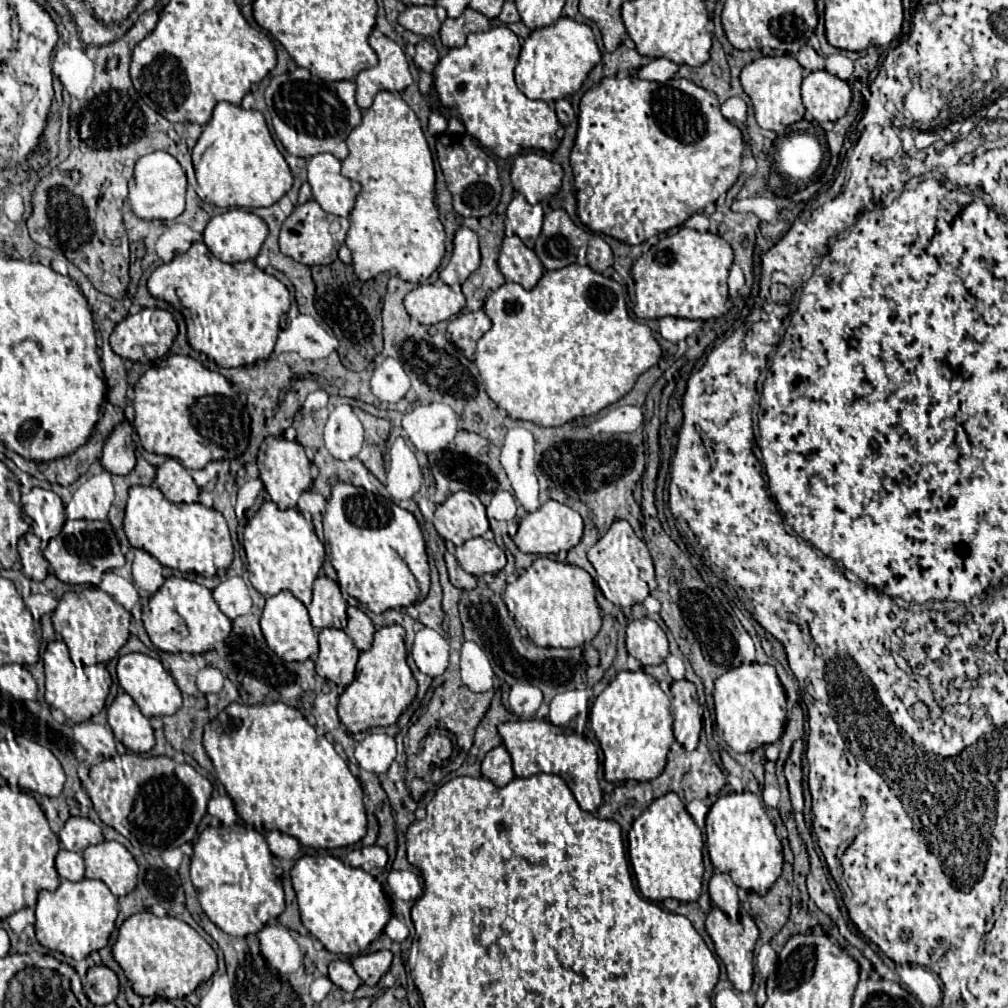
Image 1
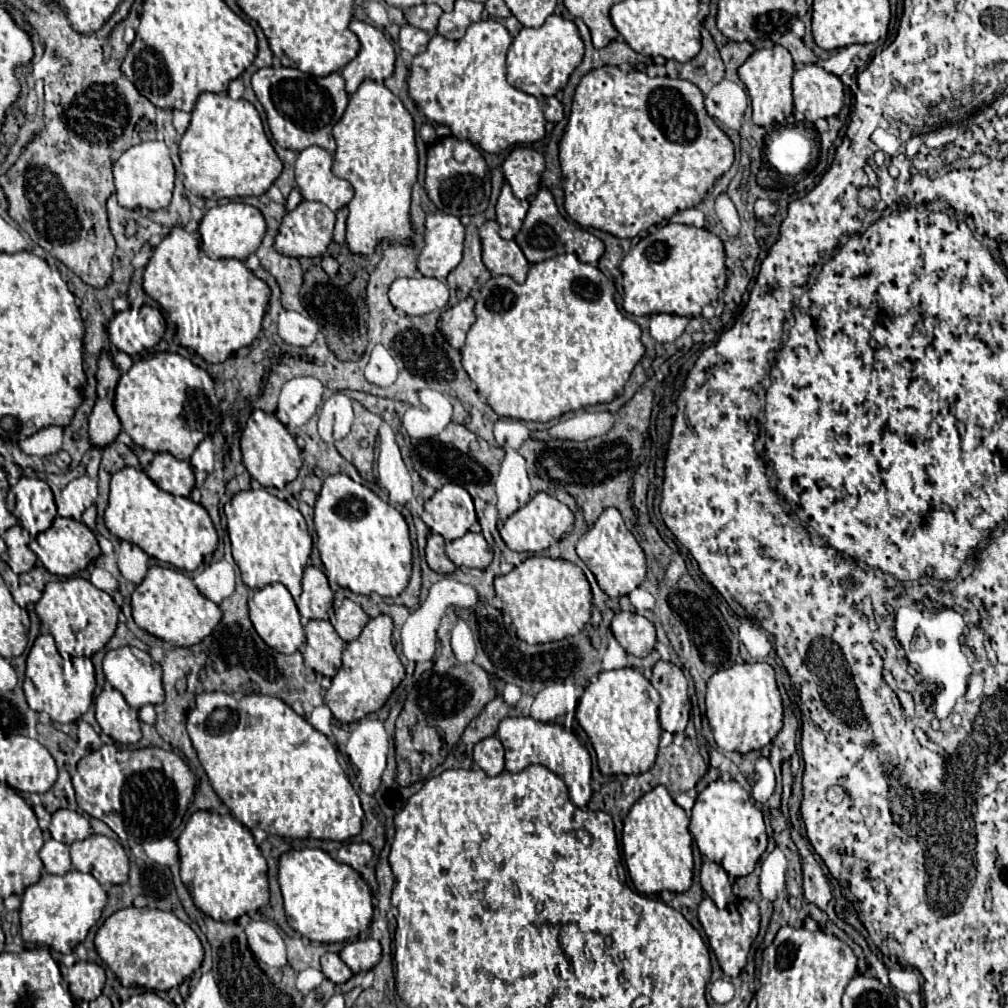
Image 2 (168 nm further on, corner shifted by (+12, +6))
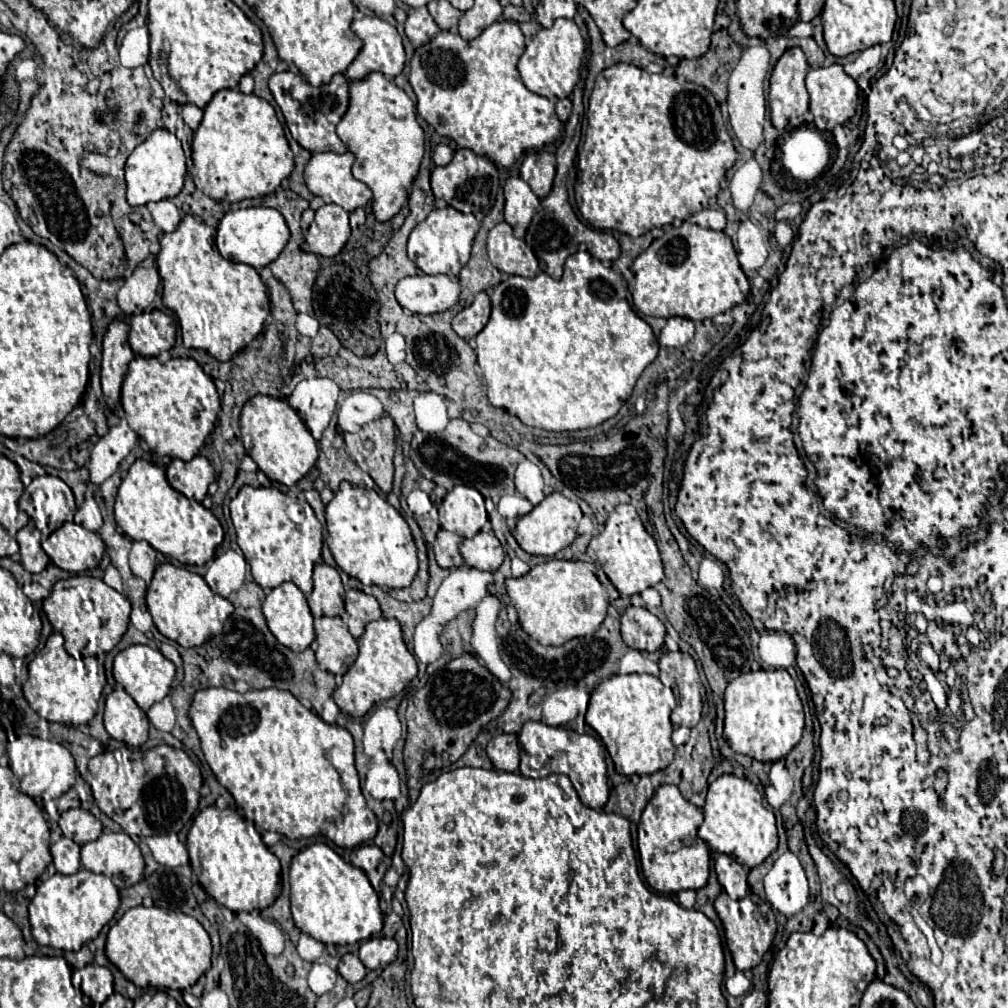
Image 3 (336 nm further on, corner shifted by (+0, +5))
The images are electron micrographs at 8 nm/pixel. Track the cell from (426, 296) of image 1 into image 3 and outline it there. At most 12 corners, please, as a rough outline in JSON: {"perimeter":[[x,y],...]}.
{"perimeter":[[418,273],[396,285],[396,299],[418,315],[458,303],[460,285],[446,275]]}

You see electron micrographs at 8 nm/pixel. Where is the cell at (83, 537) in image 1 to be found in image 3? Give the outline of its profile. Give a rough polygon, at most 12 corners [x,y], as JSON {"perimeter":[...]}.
{"perimeter":[[76,523],[42,539],[68,573],[96,569],[104,541]]}

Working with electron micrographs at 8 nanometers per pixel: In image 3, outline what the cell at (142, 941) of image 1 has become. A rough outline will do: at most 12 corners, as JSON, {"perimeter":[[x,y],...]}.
{"perimeter":[[134,907],[106,955],[136,987],[184,991],[210,969],[206,929]]}

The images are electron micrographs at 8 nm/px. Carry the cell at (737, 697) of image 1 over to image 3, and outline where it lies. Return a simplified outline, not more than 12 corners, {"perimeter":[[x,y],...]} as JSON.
{"perimeter":[[786,669],[750,671],[724,693],[732,751],[790,753],[804,711]]}

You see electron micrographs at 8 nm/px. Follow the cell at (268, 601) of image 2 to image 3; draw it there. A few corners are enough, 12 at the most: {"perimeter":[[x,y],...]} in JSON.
{"perimeter":[[294,583],[272,589],[262,609],[272,635],[300,653],[316,639]]}

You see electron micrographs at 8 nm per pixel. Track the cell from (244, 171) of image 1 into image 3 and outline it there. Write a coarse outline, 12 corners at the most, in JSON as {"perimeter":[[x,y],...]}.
{"perimeter":[[218,91],[190,175],[216,201],[274,193],[294,155],[274,107]]}

